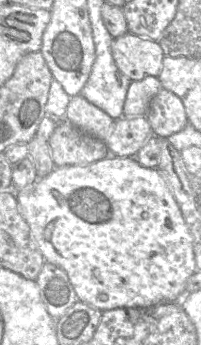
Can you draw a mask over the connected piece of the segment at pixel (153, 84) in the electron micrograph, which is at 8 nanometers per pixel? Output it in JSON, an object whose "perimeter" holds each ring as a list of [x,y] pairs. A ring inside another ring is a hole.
{"perimeter":[[[154,76],[132,81],[126,94],[123,116],[137,117],[146,115],[151,99],[154,98],[162,88],[158,77]]]}

